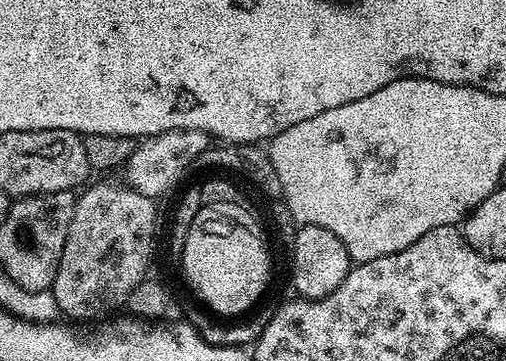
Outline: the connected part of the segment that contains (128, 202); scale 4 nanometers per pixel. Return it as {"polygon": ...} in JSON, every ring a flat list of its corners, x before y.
{"polygon":[[92,180,78,194,69,223,69,235,65,235,65,251,61,251,61,263,57,267,57,275,50,288,51,294,57,299,60,314,64,318,72,317,67,318,72,322,79,321,75,323,95,323,118,314,126,306,129,295,148,276,151,248,155,245,156,202,141,195,122,180,99,180,103,181]]}

